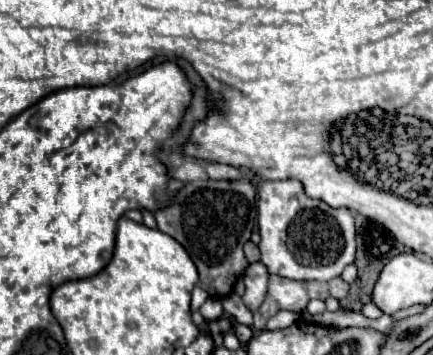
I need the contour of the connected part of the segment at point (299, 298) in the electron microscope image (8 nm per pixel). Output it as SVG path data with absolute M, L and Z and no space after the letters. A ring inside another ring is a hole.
M270 275L268 295L262 307L254 313L254 329L262 331L266 327L266 321L282 309L292 313L306 311L310 299L326 299L326 297L344 299L348 295L348 289L350 285L342 277L320 283L320 281L292 281L278 275Z

